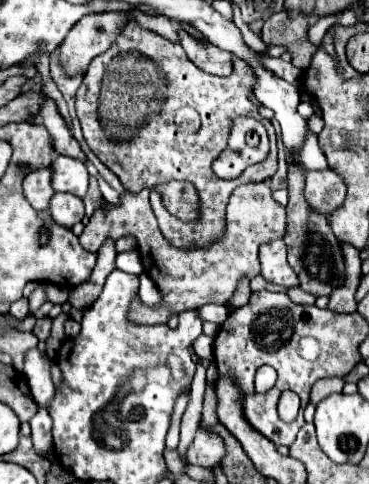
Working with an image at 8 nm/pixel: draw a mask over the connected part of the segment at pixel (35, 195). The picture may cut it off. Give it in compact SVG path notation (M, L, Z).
M42 167L40 171L32 171L24 177L24 195L28 203L36 211L44 211L50 205L50 199L54 195L52 189L52 169Z

